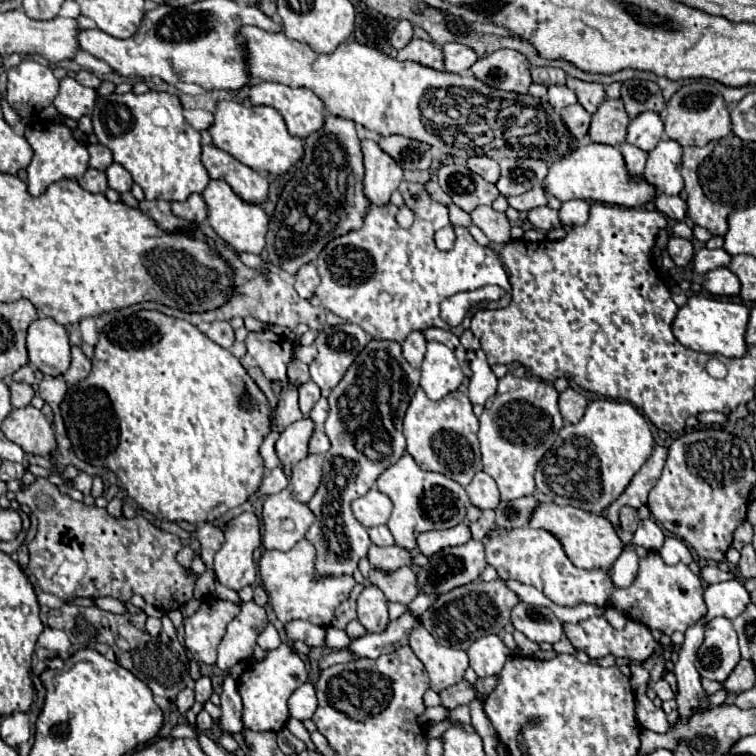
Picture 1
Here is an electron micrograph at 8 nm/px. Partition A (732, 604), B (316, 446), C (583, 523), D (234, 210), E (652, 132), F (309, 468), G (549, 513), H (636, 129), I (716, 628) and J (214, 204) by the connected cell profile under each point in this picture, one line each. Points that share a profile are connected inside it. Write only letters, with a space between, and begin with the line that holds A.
A
B
C G
D J
E H
F
I

